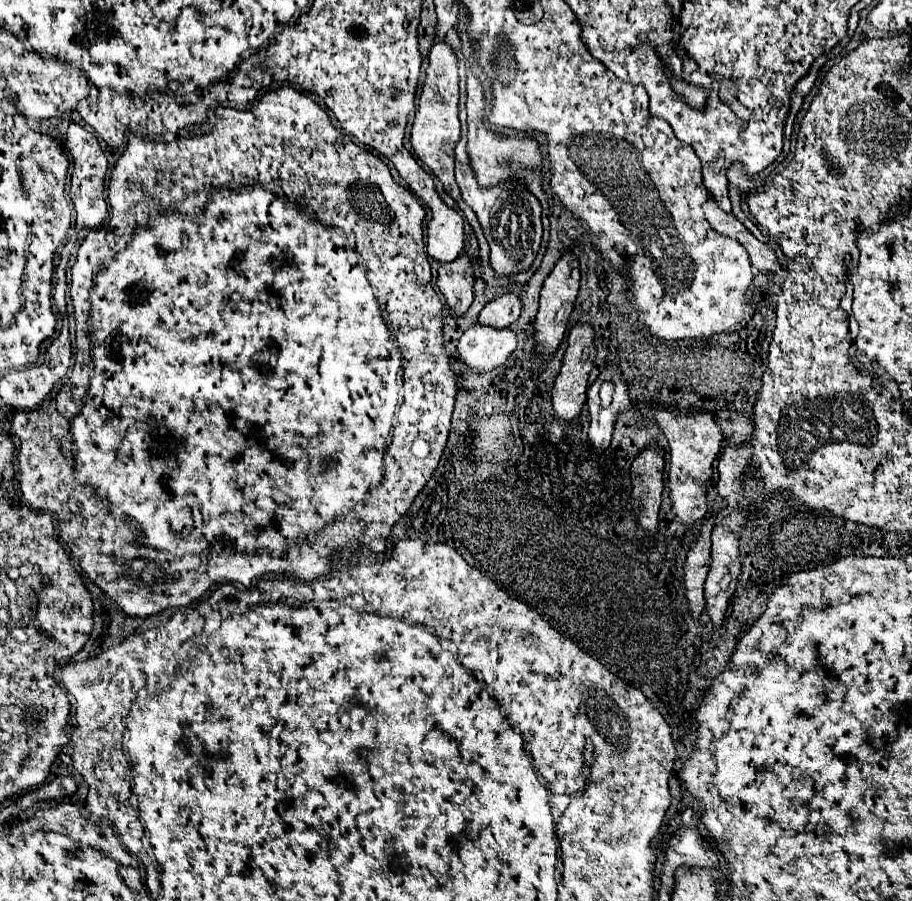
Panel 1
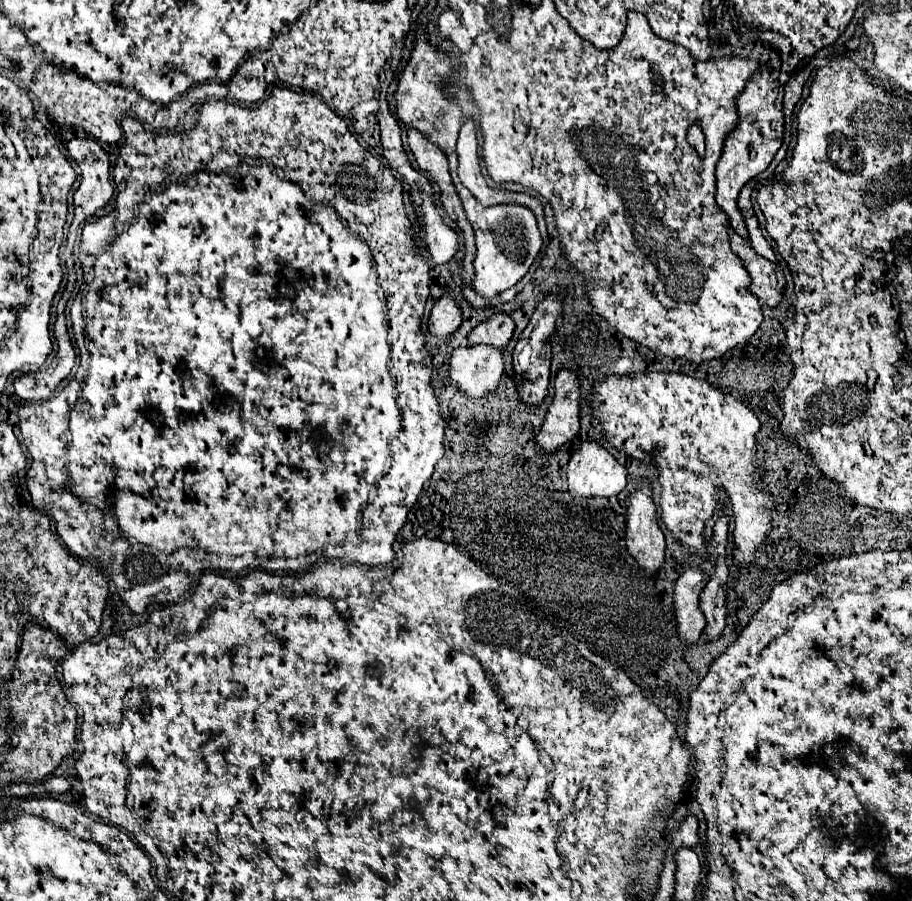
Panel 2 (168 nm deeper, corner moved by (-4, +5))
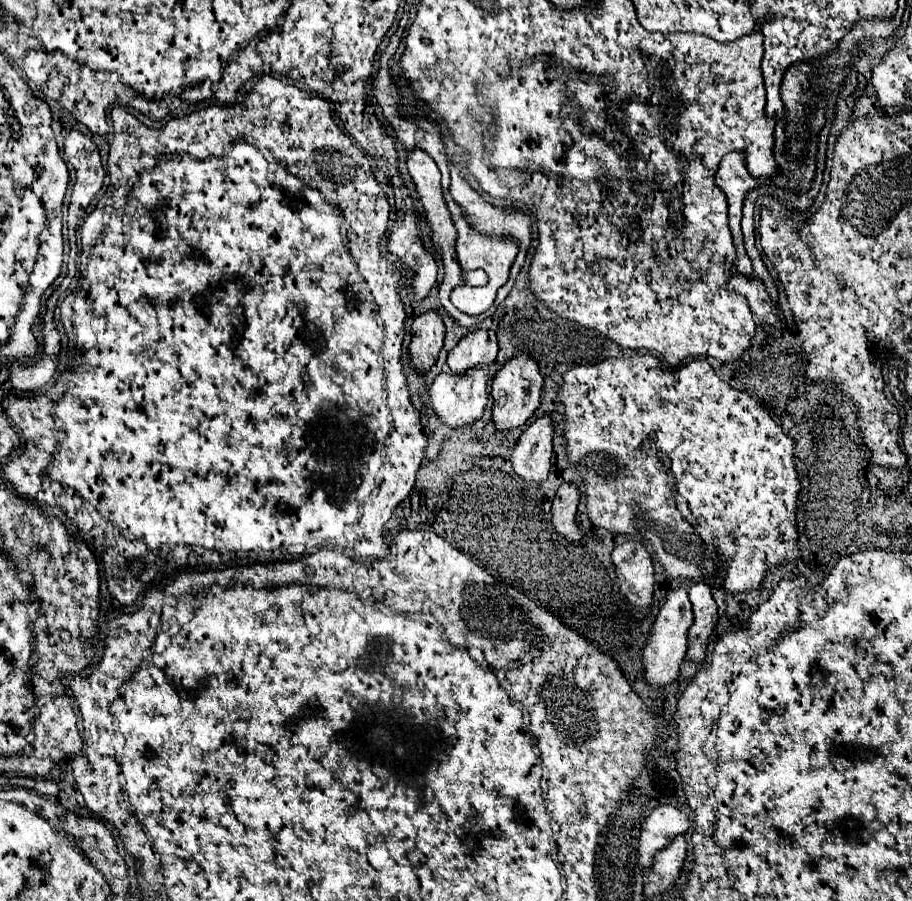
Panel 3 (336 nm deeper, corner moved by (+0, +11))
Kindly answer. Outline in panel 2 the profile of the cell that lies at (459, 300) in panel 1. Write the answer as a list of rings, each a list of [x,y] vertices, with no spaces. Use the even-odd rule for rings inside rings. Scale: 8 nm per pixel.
[[[443,296],[433,304],[433,310],[427,320],[427,328],[433,336],[445,338],[453,334],[461,324],[461,308],[451,296]]]

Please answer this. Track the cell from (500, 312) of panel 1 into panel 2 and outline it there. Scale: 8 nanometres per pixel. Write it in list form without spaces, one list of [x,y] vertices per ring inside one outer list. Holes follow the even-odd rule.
[[[495,314],[487,322],[481,322],[479,326],[475,326],[471,330],[471,334],[467,336],[467,342],[469,342],[469,346],[489,344],[495,348],[503,348],[511,340],[513,328],[515,328],[515,324],[509,314]]]

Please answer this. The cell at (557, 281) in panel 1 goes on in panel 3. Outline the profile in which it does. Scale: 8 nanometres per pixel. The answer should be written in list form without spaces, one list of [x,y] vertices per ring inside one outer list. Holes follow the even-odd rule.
[[[519,354],[515,360],[507,360],[501,370],[497,372],[497,380],[493,380],[491,396],[495,400],[493,406],[493,422],[501,430],[511,430],[517,426],[523,426],[527,418],[533,416],[533,412],[539,408],[543,390],[543,376],[539,372],[539,366],[535,360],[531,360],[529,354]]]

